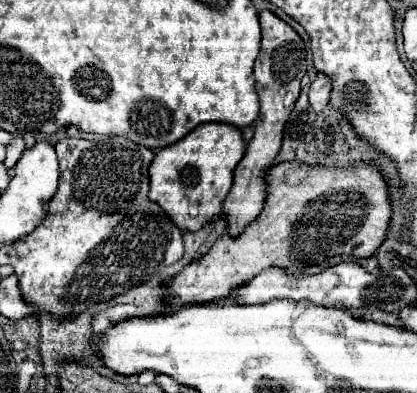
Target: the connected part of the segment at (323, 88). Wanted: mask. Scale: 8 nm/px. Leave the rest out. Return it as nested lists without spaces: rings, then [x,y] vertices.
[[[318,73],[316,79],[314,79],[312,85],[310,85],[310,91],[308,91],[310,111],[320,113],[320,111],[328,105],[328,95],[330,95],[330,91],[332,91],[332,85],[328,83],[328,77]]]

